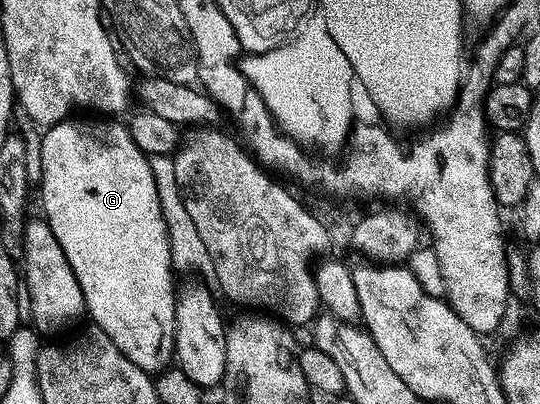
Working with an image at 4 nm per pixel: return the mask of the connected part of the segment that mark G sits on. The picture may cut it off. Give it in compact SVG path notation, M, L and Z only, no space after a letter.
M71 119L68 121L61 121L60 124L54 126L53 129L45 130L44 136L46 138L42 141L42 209L44 220L50 225L52 233L56 235L56 239L60 241L60 246L63 247L64 253L67 256L68 263L71 264L72 271L75 272L76 279L79 280L80 287L83 288L84 299L86 300L86 312L89 319L91 318L93 324L97 328L103 329L107 333L109 339L136 365L142 368L144 372L151 375L161 375L169 370L176 361L176 342L178 339L178 297L176 296L176 289L174 293L174 277L176 278L176 270L172 263L172 251L170 250L170 236L168 235L168 227L164 223L164 211L160 207L160 191L156 191L156 179L152 179L152 167L150 166L150 157L143 153L142 148L139 147L135 141L134 136L129 131L125 124L123 125L97 125L94 121L78 121L79 119Z

